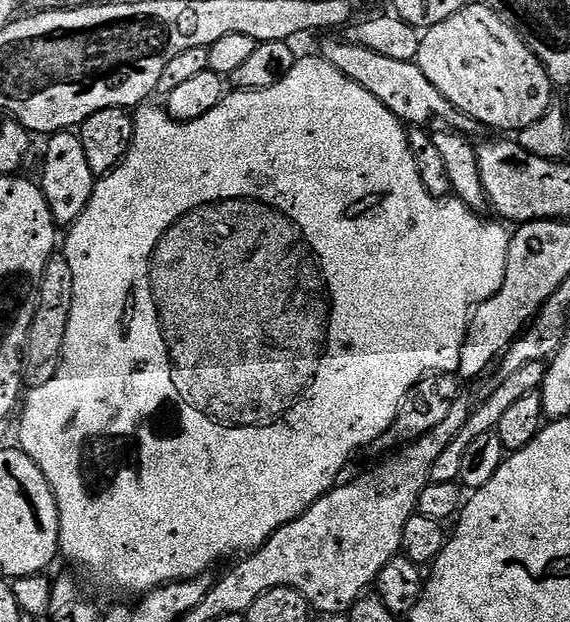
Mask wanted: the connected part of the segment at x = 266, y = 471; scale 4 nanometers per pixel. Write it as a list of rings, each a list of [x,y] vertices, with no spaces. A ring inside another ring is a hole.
[[[321,55],[306,56],[303,60],[301,57],[294,63],[289,74],[268,90],[234,90],[231,93],[231,96],[230,93],[223,95],[222,101],[212,110],[208,110],[204,118],[195,120],[173,120],[162,106],[142,106],[133,113],[134,137],[128,154],[118,167],[95,183],[94,193],[84,214],[80,214],[75,224],[69,225],[67,232],[70,233],[67,236],[65,233],[64,236],[64,254],[68,258],[68,266],[72,266],[72,314],[68,318],[60,370],[56,370],[56,378],[52,378],[52,382],[44,382],[44,386],[29,389],[20,404],[22,421],[18,424],[16,444],[24,454],[28,454],[28,458],[32,458],[32,462],[36,462],[36,466],[40,466],[44,478],[48,478],[48,486],[56,498],[60,518],[58,547],[61,555],[66,555],[72,563],[87,568],[94,575],[96,583],[103,584],[106,588],[115,588],[118,592],[145,594],[166,584],[205,577],[206,571],[213,564],[220,563],[225,556],[237,557],[239,554],[253,552],[276,530],[280,530],[298,516],[303,516],[324,493],[339,483],[338,475],[345,470],[346,463],[353,458],[354,452],[361,448],[369,449],[394,425],[404,398],[420,381],[431,374],[457,373],[474,309],[492,298],[492,294],[496,294],[504,282],[511,237],[511,233],[506,232],[507,225],[497,219],[481,220],[478,217],[481,215],[475,209],[457,198],[439,198],[428,194],[424,182],[420,182],[420,170],[416,170],[416,162],[408,146],[407,125],[398,120],[396,114],[392,114],[392,110],[388,110],[388,106],[380,102],[380,98],[372,98],[372,94],[368,94],[364,86],[356,86],[352,78],[340,74],[340,70],[322,59]]]

